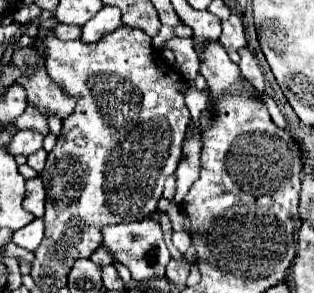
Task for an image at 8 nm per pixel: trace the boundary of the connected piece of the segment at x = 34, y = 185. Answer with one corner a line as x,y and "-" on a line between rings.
39,177
25,181
25,199
23,199
23,209
33,213
35,217
43,217
45,209
45,189

